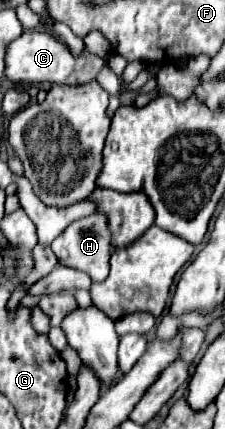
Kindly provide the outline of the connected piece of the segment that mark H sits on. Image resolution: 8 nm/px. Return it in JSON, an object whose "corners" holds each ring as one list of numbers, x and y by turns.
{"corners":[[91,214,81,220,75,220,65,228,63,234,59,234,51,242,51,250,57,256,57,262,61,266,81,270,91,276,93,282,103,282,109,274,109,258,111,258,111,234,107,228,107,218,103,214]]}

